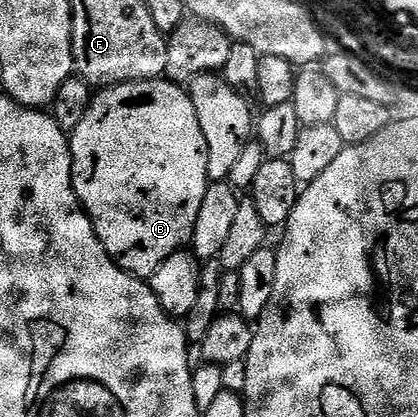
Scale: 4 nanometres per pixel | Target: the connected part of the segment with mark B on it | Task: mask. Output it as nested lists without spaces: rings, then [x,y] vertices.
[[[168,78],[155,80],[132,80],[126,84],[115,84],[112,88],[102,88],[89,101],[79,126],[69,136],[69,149],[73,155],[73,189],[81,200],[81,206],[93,224],[95,234],[101,239],[105,253],[125,272],[133,276],[151,278],[159,266],[176,252],[182,251],[192,241],[195,224],[199,218],[199,210],[211,183],[209,179],[209,147],[203,134],[203,126],[199,126],[199,114],[195,114],[195,106],[188,91],[180,83]]]

